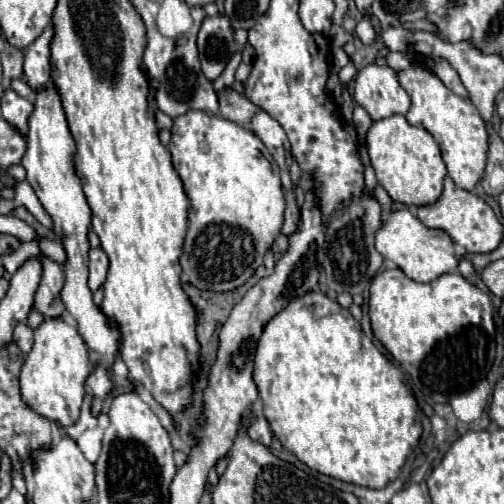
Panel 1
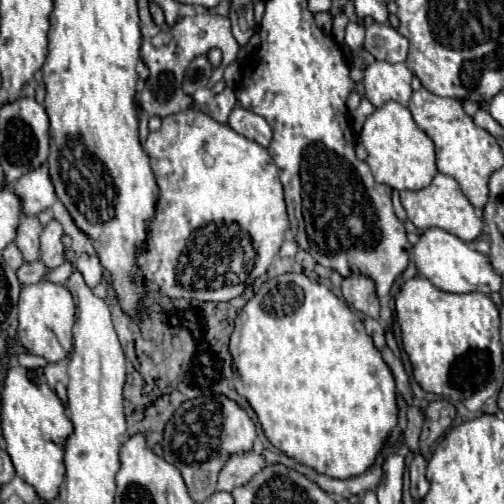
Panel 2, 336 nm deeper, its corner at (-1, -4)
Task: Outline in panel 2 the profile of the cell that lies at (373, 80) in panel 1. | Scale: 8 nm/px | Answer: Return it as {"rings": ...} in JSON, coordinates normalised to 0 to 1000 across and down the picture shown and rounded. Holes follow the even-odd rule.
{"rings":[[[742,121],[722,137],[726,192],[742,212],[758,212],[770,200],[810,208],[817,188],[817,145],[802,125]]]}

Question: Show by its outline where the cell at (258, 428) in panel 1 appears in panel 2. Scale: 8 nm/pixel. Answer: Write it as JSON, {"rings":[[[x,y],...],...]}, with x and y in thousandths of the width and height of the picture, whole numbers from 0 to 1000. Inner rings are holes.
{"rings":[[[496,895],[488,903],[460,903],[444,931],[433,942],[429,974],[460,974],[476,962],[488,962],[520,927],[524,927],[520,903]]]}

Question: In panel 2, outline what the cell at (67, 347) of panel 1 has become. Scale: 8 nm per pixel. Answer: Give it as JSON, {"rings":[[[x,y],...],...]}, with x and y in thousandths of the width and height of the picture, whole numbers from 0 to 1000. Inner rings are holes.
{"rings":[[[75,558],[44,565],[36,601],[36,677],[63,704],[79,704],[91,716],[123,716],[143,696],[143,645],[147,645],[147,597],[131,565],[103,558]]]}

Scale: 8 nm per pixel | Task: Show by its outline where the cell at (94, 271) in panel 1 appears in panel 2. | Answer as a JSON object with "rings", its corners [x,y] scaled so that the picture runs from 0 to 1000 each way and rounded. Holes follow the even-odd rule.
{"rings":[[[163,502],[151,522],[147,522],[151,538],[163,542],[167,558],[175,569],[190,569],[198,558],[202,558],[202,546],[206,546],[206,530],[198,522],[198,514],[190,506],[175,506],[175,502]]]}

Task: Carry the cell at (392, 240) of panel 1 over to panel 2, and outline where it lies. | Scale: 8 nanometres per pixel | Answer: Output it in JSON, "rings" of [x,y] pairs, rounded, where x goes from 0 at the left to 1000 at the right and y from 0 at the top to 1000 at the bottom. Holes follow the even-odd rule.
{"rings":[[[861,450],[833,466],[829,486],[821,486],[821,522],[825,522],[833,546],[841,546],[861,569],[889,577],[889,581],[948,577],[948,581],[972,585],[980,577],[992,577],[992,569],[996,569],[996,550],[972,526],[968,506],[948,502],[929,482],[885,462],[881,454]]]}

